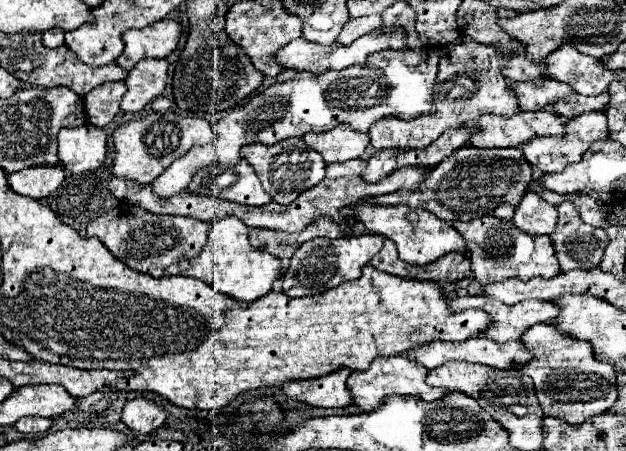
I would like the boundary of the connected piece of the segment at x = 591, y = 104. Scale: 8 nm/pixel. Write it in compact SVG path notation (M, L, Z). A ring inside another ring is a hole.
M601 93L597 97L585 97L585 95L571 95L563 101L557 101L551 105L551 109L567 119L573 119L573 117L579 117L583 113L589 113L589 111L603 111L607 107L607 101L609 101L609 93Z

